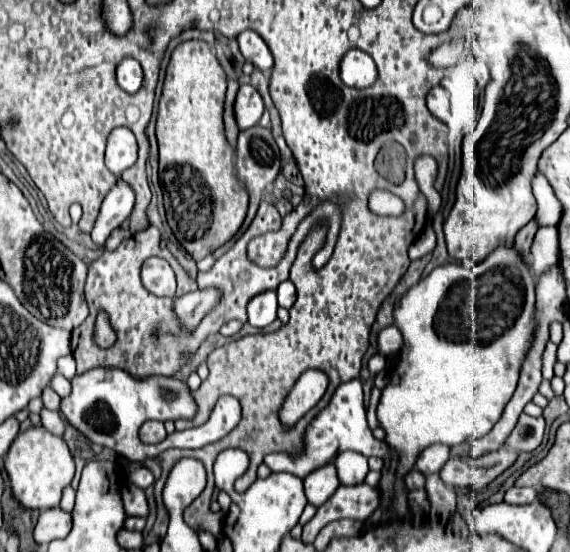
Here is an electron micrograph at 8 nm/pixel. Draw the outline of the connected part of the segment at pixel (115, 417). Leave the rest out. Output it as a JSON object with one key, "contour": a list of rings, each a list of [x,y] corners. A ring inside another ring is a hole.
{"contour":[[[94,368],[72,378],[72,394],[62,398],[60,412],[62,416],[76,426],[92,442],[112,448],[128,460],[148,460],[156,458],[168,450],[168,442],[144,444],[138,436],[138,430],[148,420],[174,420],[174,418],[194,418],[198,414],[198,404],[192,396],[192,390],[186,382],[172,376],[148,376],[148,378],[128,378],[130,374],[120,368]],[[126,376],[126,378],[122,378]],[[162,390],[174,390],[176,400],[168,402],[162,398]]]}

